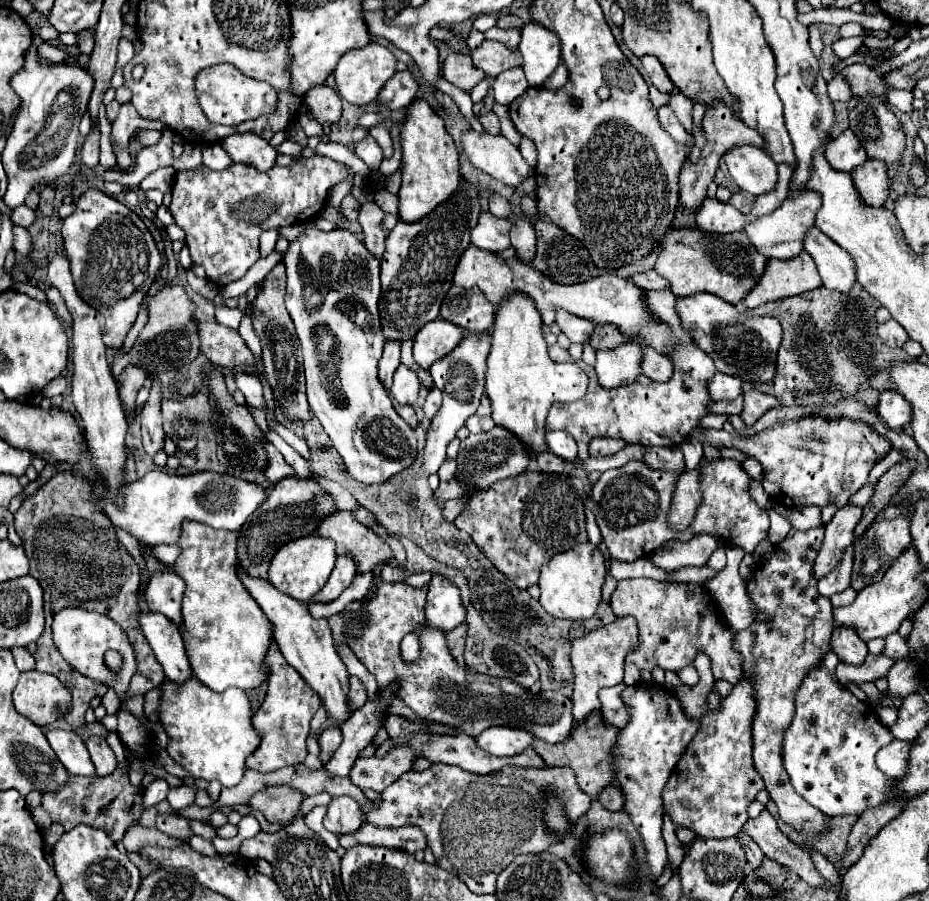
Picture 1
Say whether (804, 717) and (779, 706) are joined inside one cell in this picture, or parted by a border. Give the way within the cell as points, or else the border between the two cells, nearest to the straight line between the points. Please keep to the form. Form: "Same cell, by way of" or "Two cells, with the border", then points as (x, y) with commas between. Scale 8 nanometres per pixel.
Two cells, with the border (819, 664), (803, 678), (802, 684), (799, 686), (795, 696), (796, 712), (783, 738), (782, 755), (785, 768)

